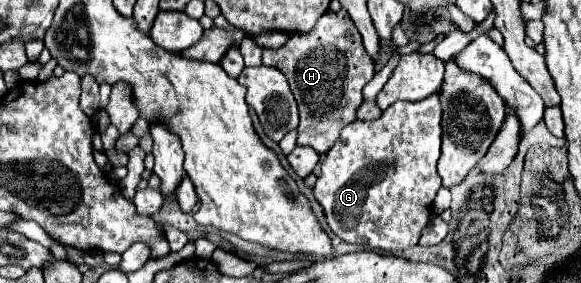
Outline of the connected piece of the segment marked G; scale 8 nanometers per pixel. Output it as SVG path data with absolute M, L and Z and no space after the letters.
M433 93L427 99L421 99L421 101L415 101L415 103L397 101L387 111L383 111L383 115L375 121L353 121L353 123L349 123L341 131L341 137L337 139L335 147L325 155L325 159L321 163L321 175L317 177L317 183L313 187L315 199L325 211L329 229L347 243L359 243L359 245L365 245L365 247L371 247L371 249L383 249L383 251L391 251L391 253L417 245L417 241L421 237L421 231L429 223L433 199L435 199L435 195L441 187L441 181L439 181L439 175L437 175L437 159L439 159L439 153L441 153L439 149L441 149L441 101L439 101L439 93Z

